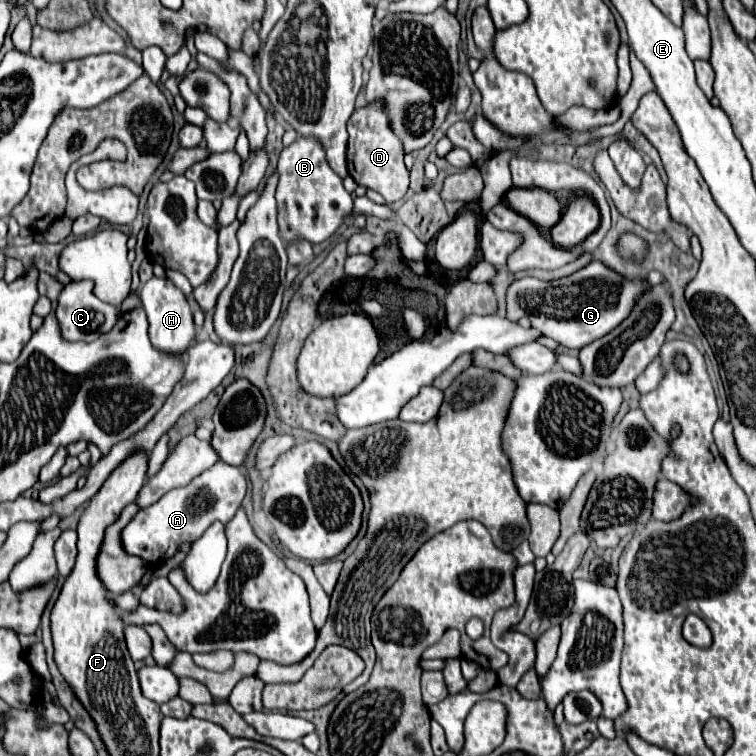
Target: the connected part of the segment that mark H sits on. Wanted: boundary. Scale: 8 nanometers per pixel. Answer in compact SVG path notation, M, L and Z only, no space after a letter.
M152 277L140 291L142 307L150 321L150 341L156 349L164 353L184 353L192 345L192 339L196 335L194 331L194 319L192 309L188 305L188 299L184 293L168 279L168 277Z

